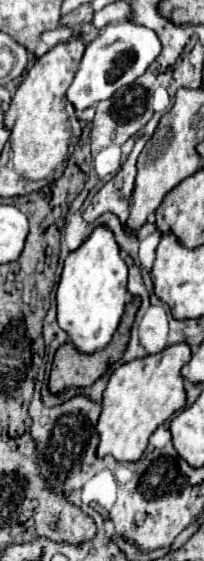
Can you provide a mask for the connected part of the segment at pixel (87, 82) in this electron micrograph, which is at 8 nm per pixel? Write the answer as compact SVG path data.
M130 21L108 25L104 33L84 49L84 57L80 61L76 77L66 93L68 101L74 105L74 109L86 109L104 99L110 99L120 87L134 83L160 55L160 51L162 45L154 31L134 25Z

